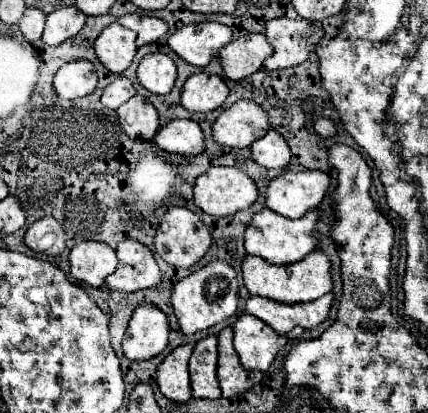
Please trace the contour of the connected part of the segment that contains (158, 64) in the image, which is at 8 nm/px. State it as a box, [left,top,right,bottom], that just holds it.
[138,53,176,95]

